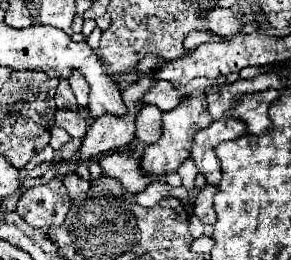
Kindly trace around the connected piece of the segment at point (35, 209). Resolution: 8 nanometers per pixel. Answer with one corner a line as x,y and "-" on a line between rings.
54,178
44,186
28,188
20,200
16,212
32,226
48,230
52,226
60,226
70,210
70,198
66,194
64,184

